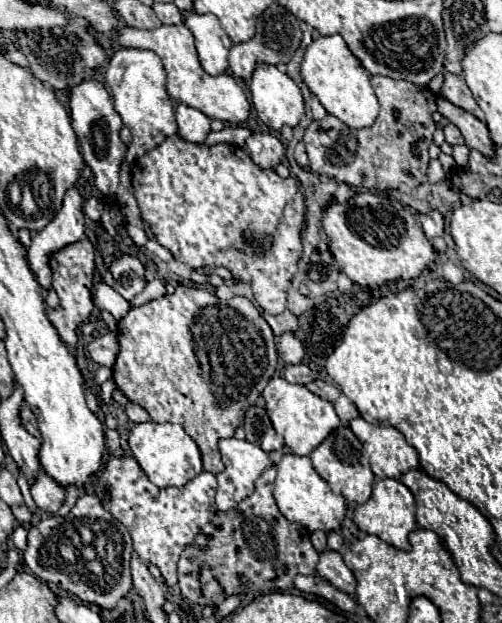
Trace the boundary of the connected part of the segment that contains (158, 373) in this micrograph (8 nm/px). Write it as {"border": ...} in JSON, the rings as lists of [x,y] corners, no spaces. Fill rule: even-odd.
{"border":[[[178,285],[172,295],[164,295],[130,311],[118,321],[120,351],[112,367],[116,387],[132,401],[144,407],[154,423],[178,423],[196,441],[204,469],[220,473],[224,469],[218,441],[232,437],[242,425],[244,413],[262,395],[268,379],[276,373],[278,357],[270,325],[246,297],[220,301],[216,295],[198,287]],[[201,309],[218,309],[222,327],[228,333],[228,349],[236,349],[236,379],[230,379],[228,395],[216,397],[212,387],[211,366],[206,352],[194,349],[190,324]]]}

